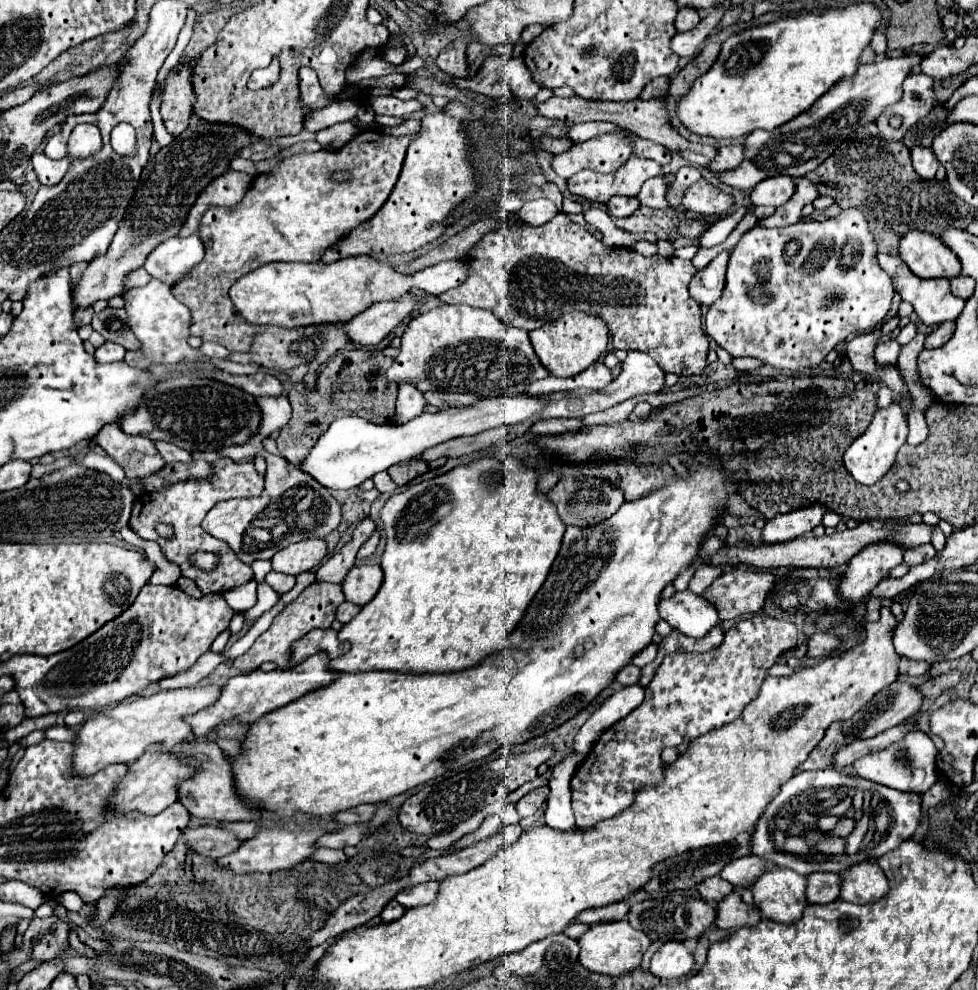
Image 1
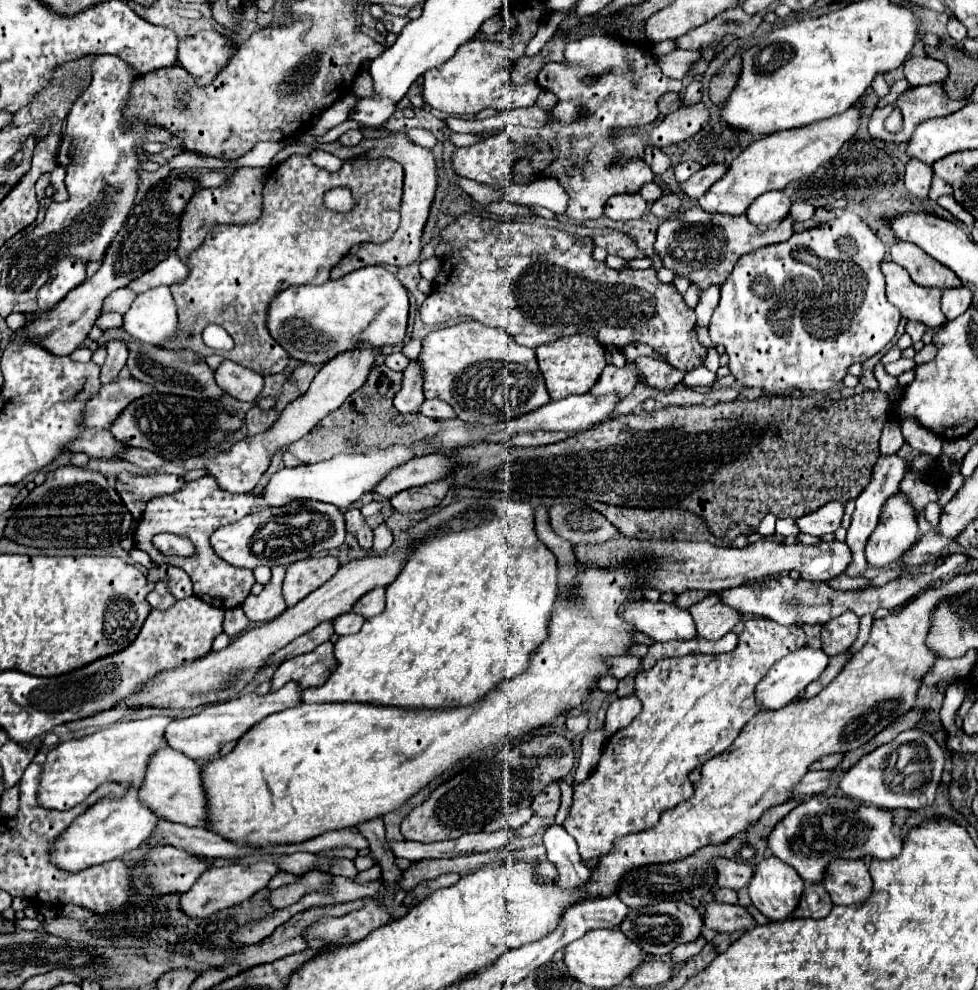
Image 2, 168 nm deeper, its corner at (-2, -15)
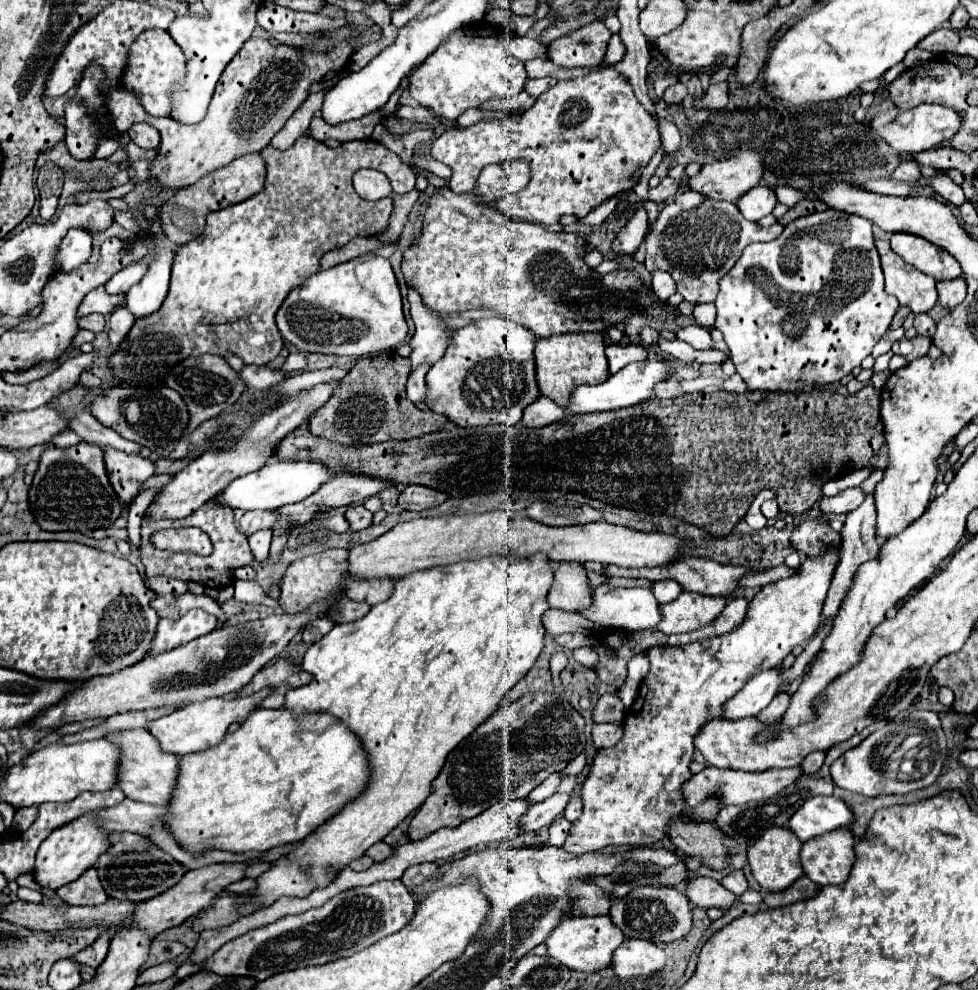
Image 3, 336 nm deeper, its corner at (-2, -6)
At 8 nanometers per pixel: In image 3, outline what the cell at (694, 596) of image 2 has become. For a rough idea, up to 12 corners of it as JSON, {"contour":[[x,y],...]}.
{"contour":[[656,581],[652,593],[660,603],[676,599],[684,589],[676,581]]}

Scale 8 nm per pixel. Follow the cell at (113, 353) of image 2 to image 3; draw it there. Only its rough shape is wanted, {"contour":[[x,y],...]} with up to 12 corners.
{"contour":[[118,307],[108,321],[110,347],[118,349],[136,317]]}

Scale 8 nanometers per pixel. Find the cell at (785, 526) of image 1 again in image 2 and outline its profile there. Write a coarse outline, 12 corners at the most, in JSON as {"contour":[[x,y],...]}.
{"contour":[[828,502],[798,518],[800,532],[820,538],[836,532],[844,504]]}

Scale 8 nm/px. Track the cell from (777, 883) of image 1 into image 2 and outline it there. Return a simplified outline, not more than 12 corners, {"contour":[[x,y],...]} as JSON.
{"contour":[[776,856],[748,884],[752,904],[770,920],[788,918],[804,880]]}

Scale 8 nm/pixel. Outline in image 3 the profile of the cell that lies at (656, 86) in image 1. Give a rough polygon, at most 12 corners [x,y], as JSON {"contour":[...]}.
{"contour":[[682,83],[664,91],[666,105],[680,105],[686,97]]}

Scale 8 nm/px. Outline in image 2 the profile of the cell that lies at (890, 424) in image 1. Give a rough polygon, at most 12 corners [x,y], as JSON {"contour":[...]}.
{"contour":[[880,456],[856,498],[846,544],[848,576],[866,568],[864,548],[888,496],[900,490],[906,462]]}

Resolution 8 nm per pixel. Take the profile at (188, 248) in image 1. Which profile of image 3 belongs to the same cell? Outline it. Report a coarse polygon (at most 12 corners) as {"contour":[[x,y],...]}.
{"contour":[[132,263],[106,285],[108,293],[126,293],[148,271],[146,263]]}

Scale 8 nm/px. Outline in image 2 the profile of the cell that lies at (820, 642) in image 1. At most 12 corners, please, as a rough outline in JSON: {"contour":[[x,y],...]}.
{"contour":[[808,646],[784,656],[756,686],[760,710],[784,708],[824,672]]}

